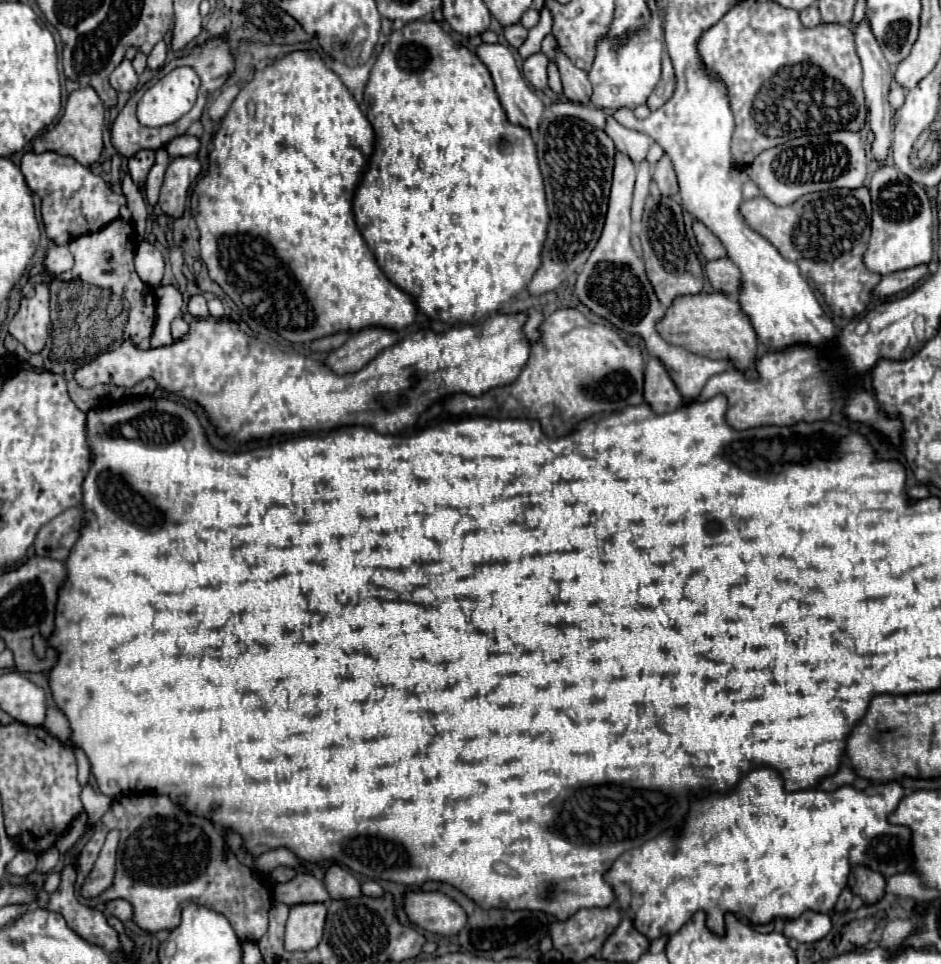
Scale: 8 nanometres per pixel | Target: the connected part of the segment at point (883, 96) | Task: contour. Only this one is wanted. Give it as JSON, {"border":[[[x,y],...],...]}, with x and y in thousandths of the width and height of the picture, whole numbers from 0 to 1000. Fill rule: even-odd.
{"border":[[[920,22],[914,24],[910,36],[910,55],[916,63],[916,72],[918,72],[918,96],[920,96],[920,111],[922,111],[922,128],[925,134],[929,138],[929,146],[927,146],[927,165],[933,169],[939,169],[946,161],[948,155],[948,119],[950,113],[944,109],[944,94],[946,94],[946,86],[948,86],[948,70],[946,65],[939,61],[935,47],[931,45],[925,28]]]}

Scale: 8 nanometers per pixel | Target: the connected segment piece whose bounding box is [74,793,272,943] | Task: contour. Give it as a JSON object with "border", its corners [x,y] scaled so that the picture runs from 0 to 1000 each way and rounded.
{"border":[[[132,825],[121,829],[117,835],[115,843],[106,848],[106,852],[100,856],[100,866],[98,870],[87,879],[87,883],[81,889],[81,914],[89,914],[94,904],[100,897],[100,891],[104,889],[111,870],[117,860],[128,860],[130,868],[125,874],[125,889],[123,889],[123,910],[121,916],[115,924],[108,926],[106,937],[115,937],[119,933],[134,933],[140,943],[142,943],[142,957],[157,966],[157,968],[168,968],[172,964],[183,966],[191,957],[191,945],[193,941],[202,937],[210,937],[217,941],[223,941],[225,945],[232,945],[234,949],[240,949],[244,957],[249,957],[249,968],[257,976],[274,976],[283,964],[285,964],[285,943],[289,939],[287,924],[281,916],[276,916],[276,910],[270,908],[264,901],[264,912],[261,912],[261,897],[257,897],[249,885],[240,881],[240,872],[234,864],[232,858],[227,858],[221,850],[200,845],[193,837],[185,835],[181,827],[176,825]]]}

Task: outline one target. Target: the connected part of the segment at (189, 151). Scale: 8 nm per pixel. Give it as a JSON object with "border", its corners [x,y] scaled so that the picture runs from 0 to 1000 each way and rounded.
{"border":[[[191,140],[176,150],[176,157],[181,163],[196,163],[196,161],[206,161],[210,152],[213,152],[213,146],[208,142]]]}

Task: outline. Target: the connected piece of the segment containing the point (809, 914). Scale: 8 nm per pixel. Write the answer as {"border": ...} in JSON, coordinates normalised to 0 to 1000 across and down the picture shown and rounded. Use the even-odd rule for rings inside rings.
{"border":[[[857,945],[848,953],[833,955],[833,970],[837,974],[846,974],[850,978],[863,978],[874,974],[882,966],[884,957],[880,949],[869,949],[867,945]]]}

